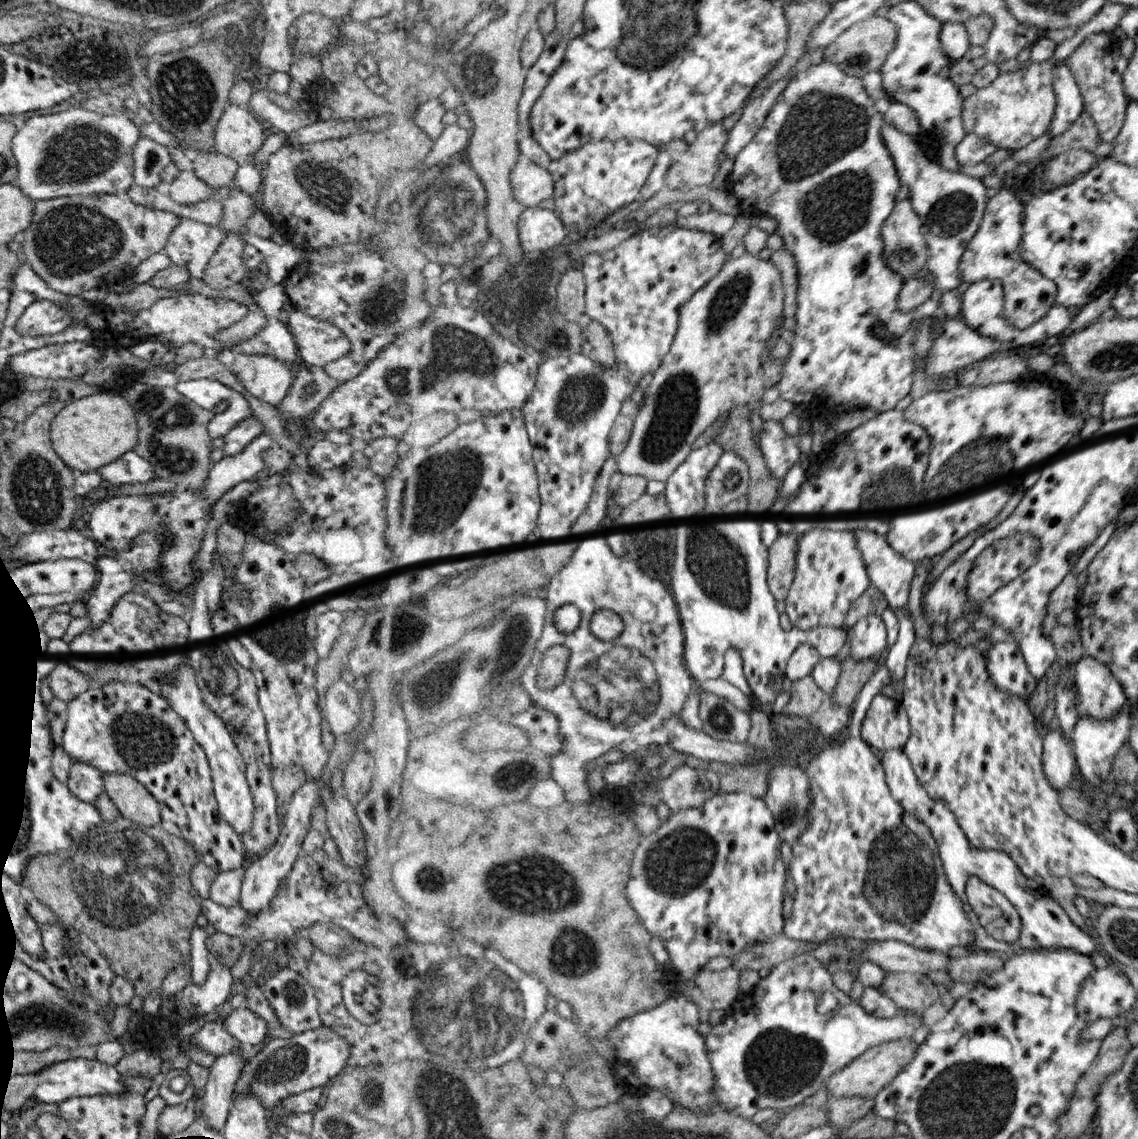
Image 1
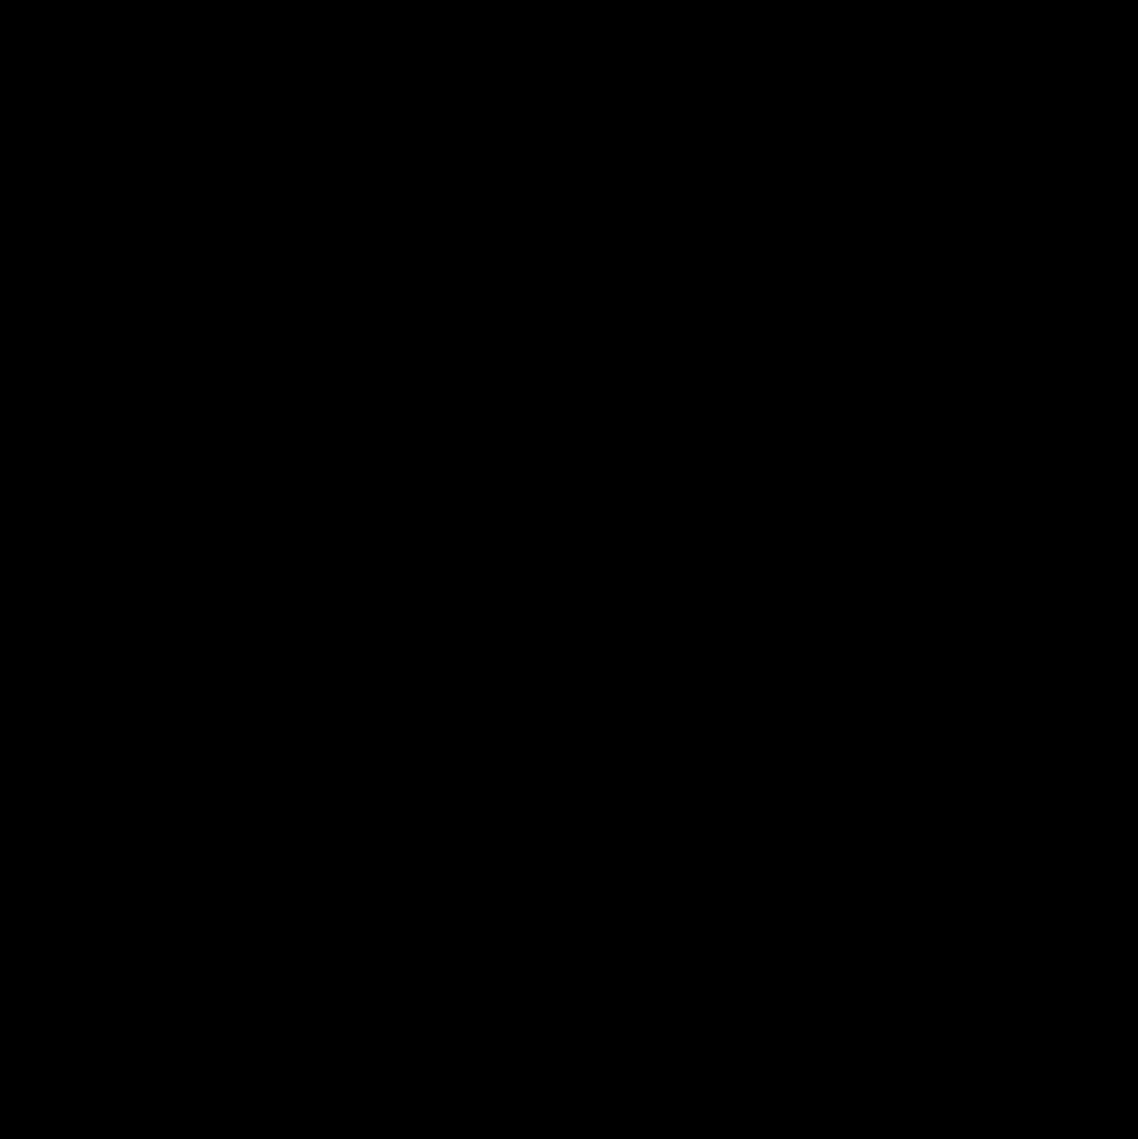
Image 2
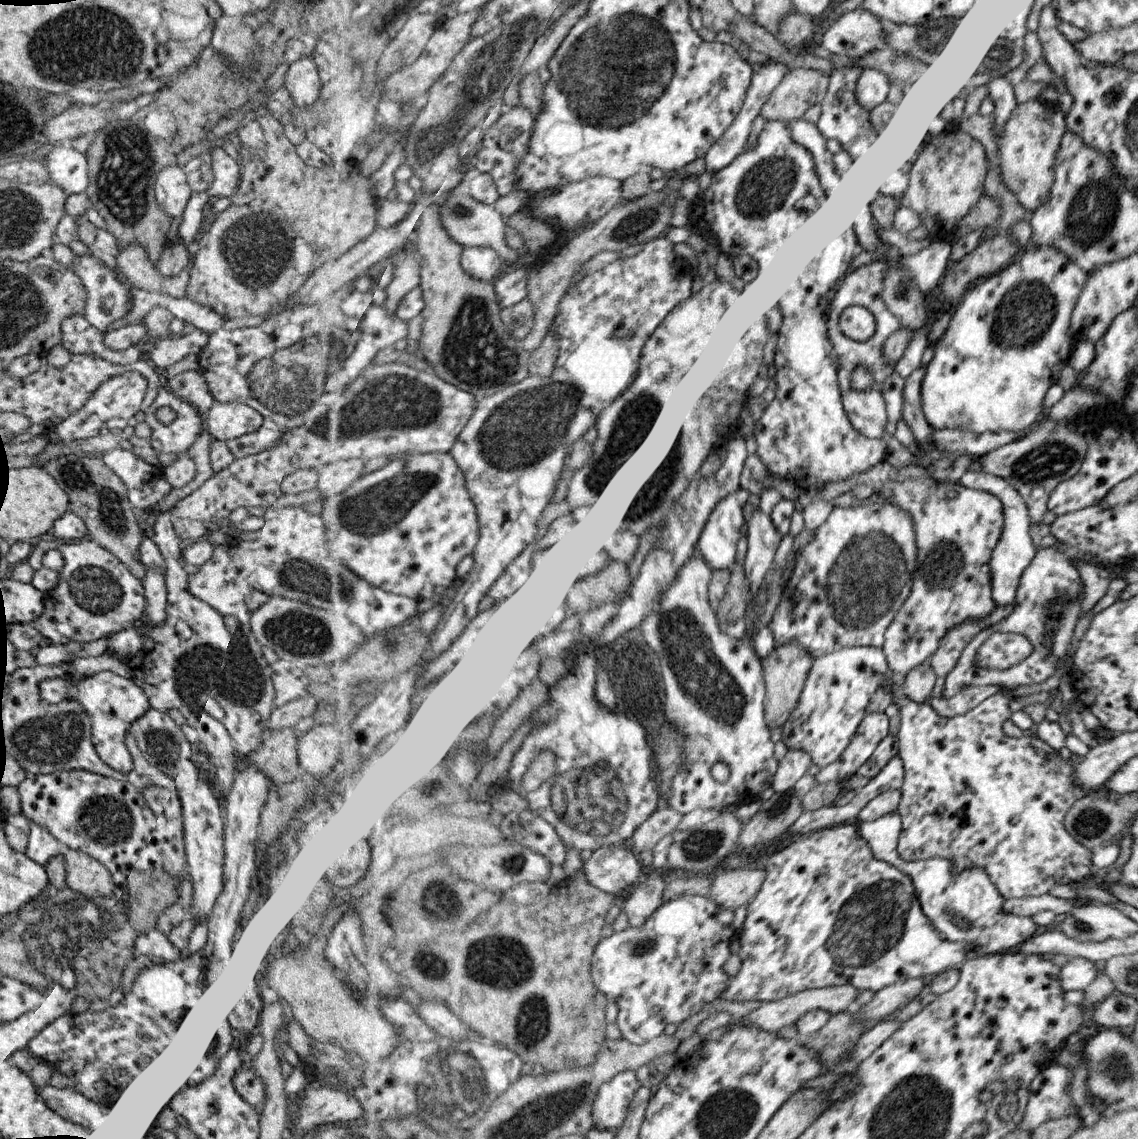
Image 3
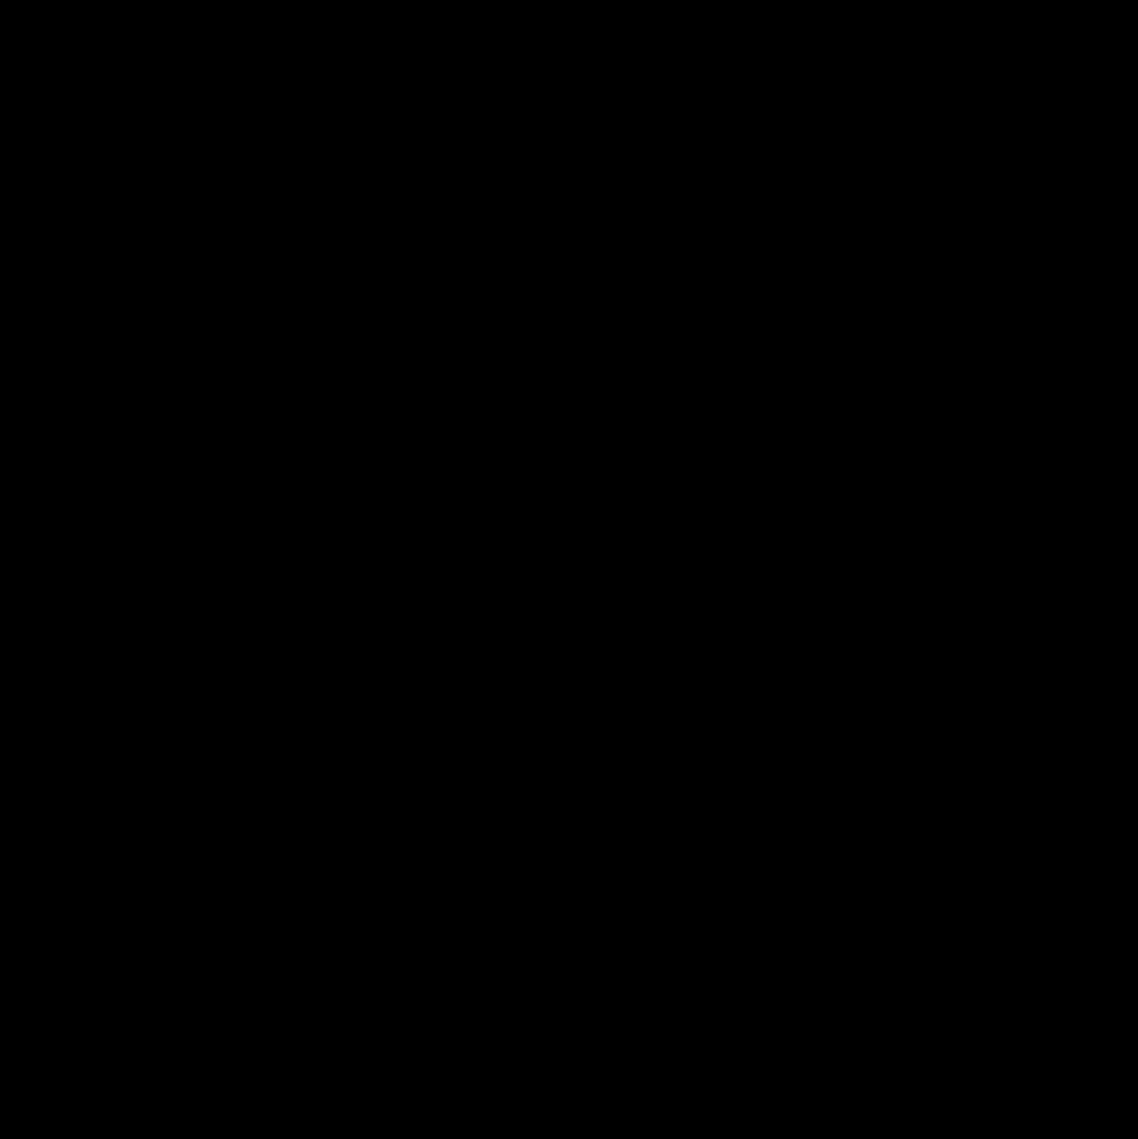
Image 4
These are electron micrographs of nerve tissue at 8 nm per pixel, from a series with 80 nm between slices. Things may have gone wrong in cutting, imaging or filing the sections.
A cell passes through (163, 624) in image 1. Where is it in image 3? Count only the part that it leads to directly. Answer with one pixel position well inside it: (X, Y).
(43, 737)

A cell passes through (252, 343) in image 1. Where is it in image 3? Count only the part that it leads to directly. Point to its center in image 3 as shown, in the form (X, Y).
(176, 438)

